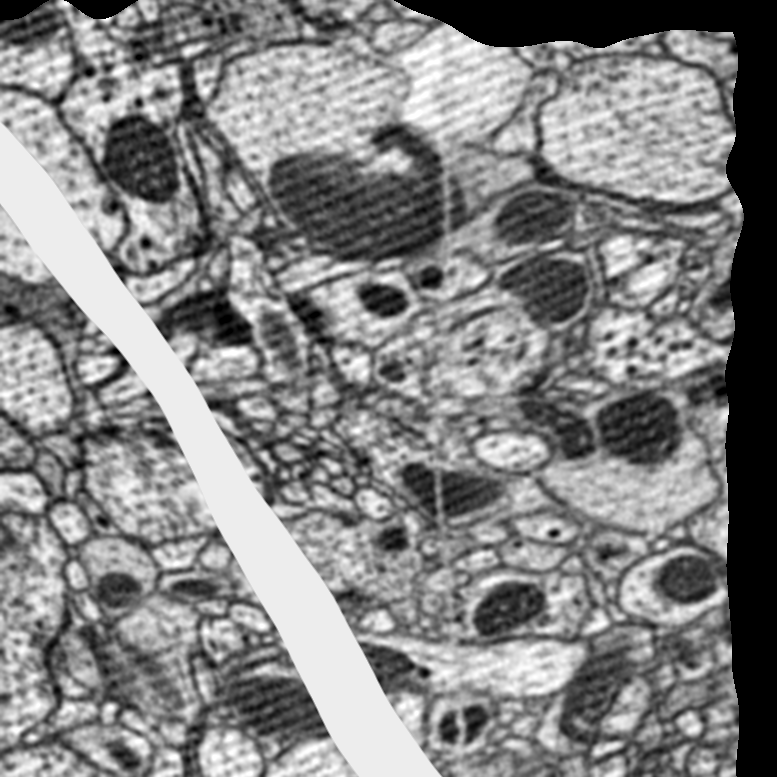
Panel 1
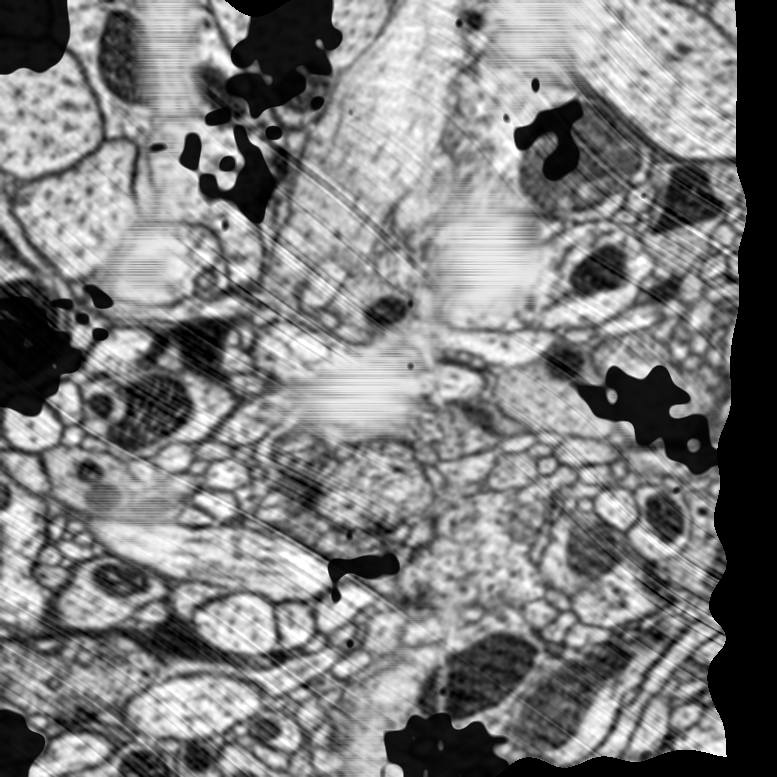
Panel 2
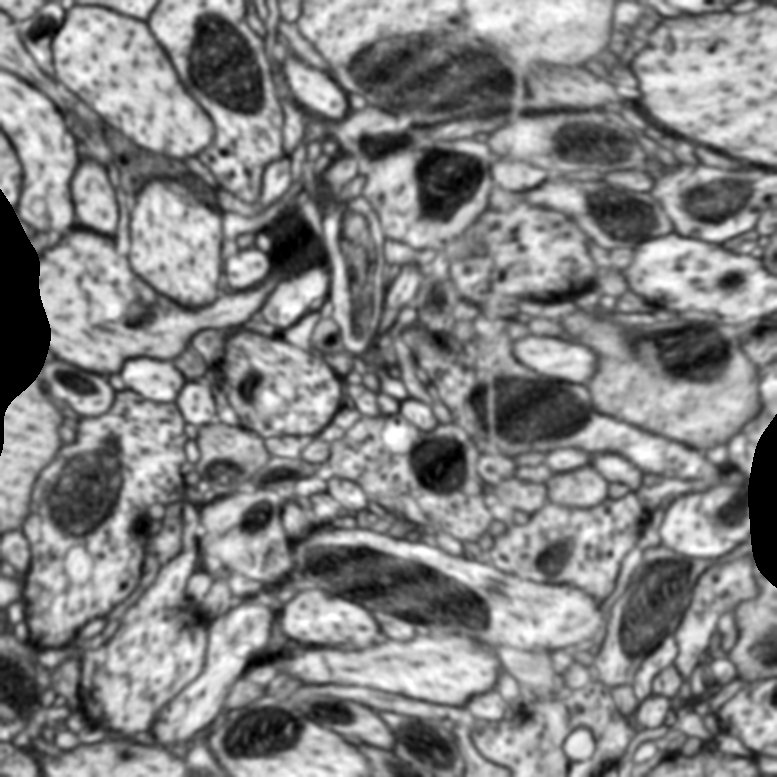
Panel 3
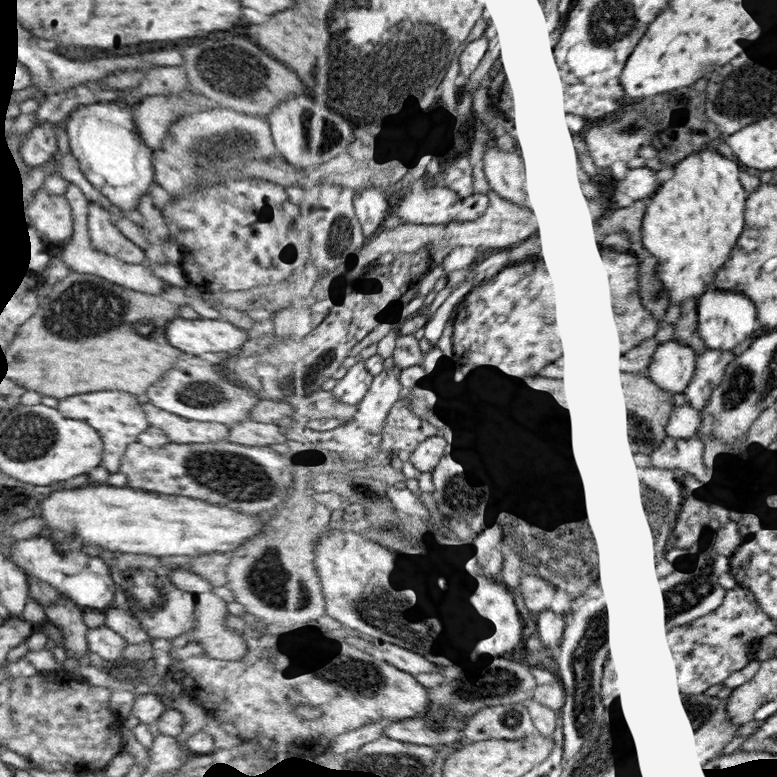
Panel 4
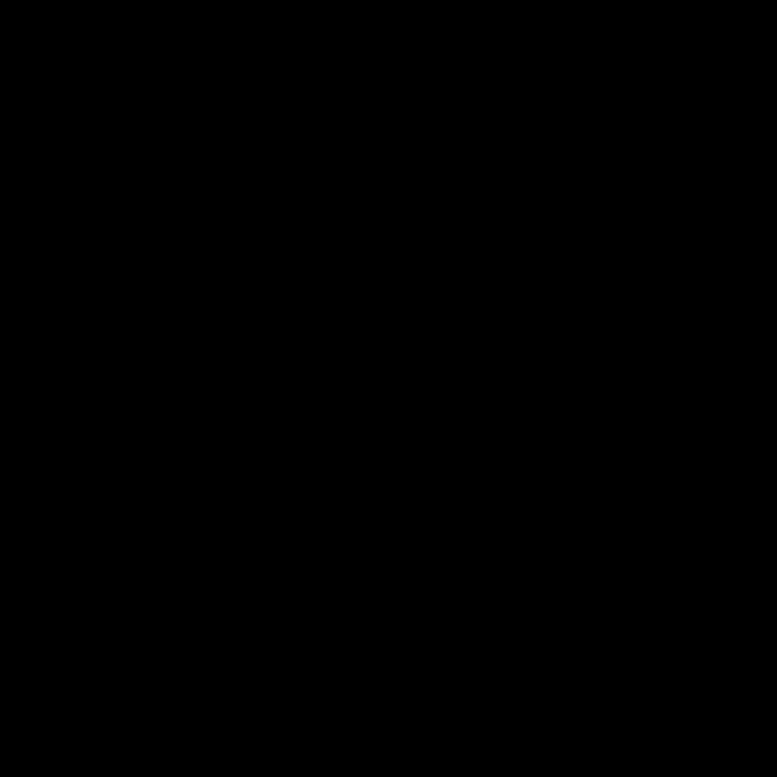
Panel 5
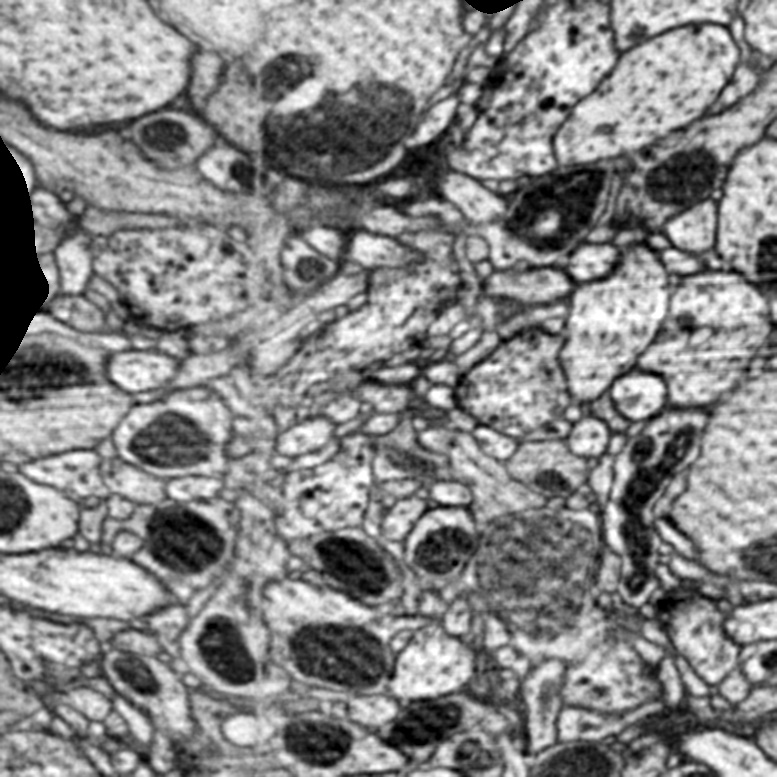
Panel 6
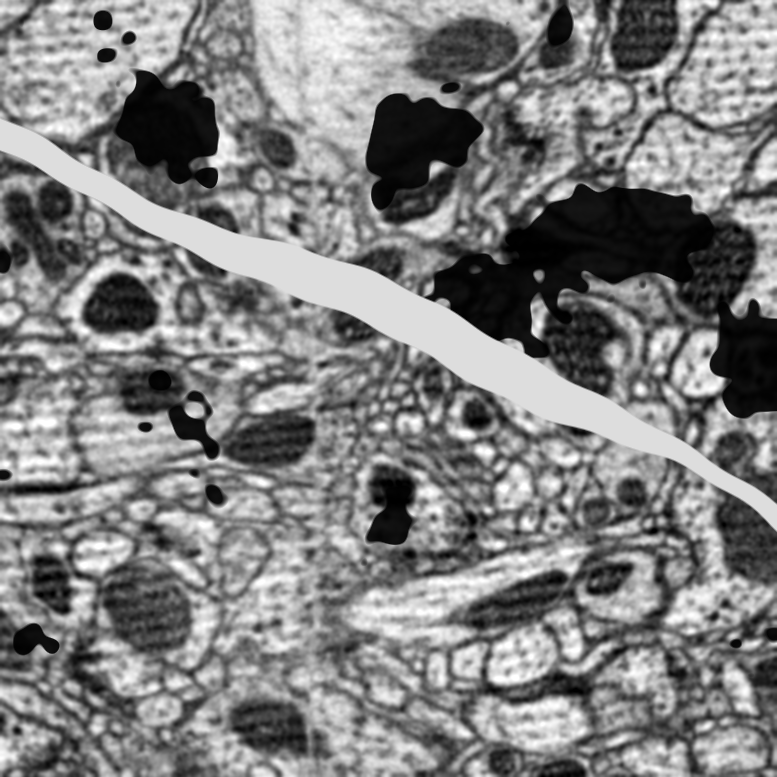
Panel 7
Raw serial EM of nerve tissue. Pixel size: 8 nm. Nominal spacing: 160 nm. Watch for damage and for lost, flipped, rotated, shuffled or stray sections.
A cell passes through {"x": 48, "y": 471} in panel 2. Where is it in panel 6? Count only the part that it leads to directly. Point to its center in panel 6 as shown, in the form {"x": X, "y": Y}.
{"x": 550, "y": 468}

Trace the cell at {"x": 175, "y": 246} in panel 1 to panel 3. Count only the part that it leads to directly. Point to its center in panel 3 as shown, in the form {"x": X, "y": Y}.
{"x": 203, "y": 26}

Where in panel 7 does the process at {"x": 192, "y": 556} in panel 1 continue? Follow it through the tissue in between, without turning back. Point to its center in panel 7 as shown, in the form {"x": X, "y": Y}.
{"x": 558, "y": 453}

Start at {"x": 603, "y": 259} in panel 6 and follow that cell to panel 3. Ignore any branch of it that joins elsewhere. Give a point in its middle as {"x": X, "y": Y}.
{"x": 243, "y": 271}

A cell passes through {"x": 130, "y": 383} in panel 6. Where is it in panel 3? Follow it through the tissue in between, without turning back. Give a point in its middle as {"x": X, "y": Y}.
{"x": 574, "y": 365}

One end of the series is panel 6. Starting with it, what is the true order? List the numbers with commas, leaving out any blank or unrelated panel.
6, 4, 1, 3, 7, 2

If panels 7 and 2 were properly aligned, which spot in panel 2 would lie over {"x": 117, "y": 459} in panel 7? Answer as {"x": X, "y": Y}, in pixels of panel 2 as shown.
{"x": 601, "y": 425}

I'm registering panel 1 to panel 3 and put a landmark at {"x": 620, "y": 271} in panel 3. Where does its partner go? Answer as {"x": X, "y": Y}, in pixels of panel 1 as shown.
{"x": 553, "y": 353}

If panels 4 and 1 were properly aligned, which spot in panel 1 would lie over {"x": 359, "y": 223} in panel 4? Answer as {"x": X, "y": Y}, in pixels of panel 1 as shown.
{"x": 372, "y": 353}

